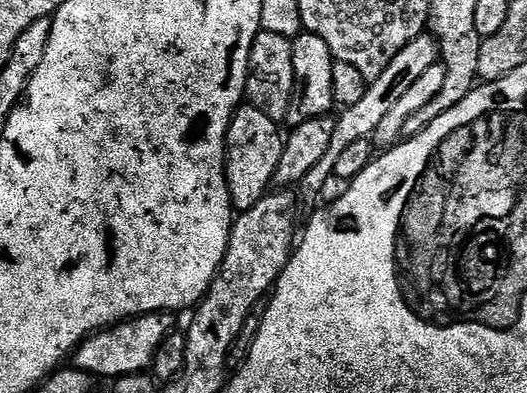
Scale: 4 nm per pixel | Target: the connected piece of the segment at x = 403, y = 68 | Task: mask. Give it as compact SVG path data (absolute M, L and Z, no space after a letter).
M424 32L420 36L416 36L416 40L412 40L412 44L404 44L404 48L400 48L400 52L396 52L392 64L388 64L388 68L384 68L384 72L380 72L380 76L367 85L359 103L337 115L332 144L328 144L328 152L324 152L320 164L316 164L316 168L312 168L312 172L308 172L308 176L304 176L304 180L300 183L300 190L303 190L310 198L316 197L329 182L332 182L341 154L351 144L356 144L356 140L373 139L376 128L380 128L380 123L384 121L384 116L388 116L388 112L392 112L393 106L416 85L416 80L420 80L420 76L424 76L424 72L428 72L428 68L439 65L439 62L438 41L434 39L433 34Z

